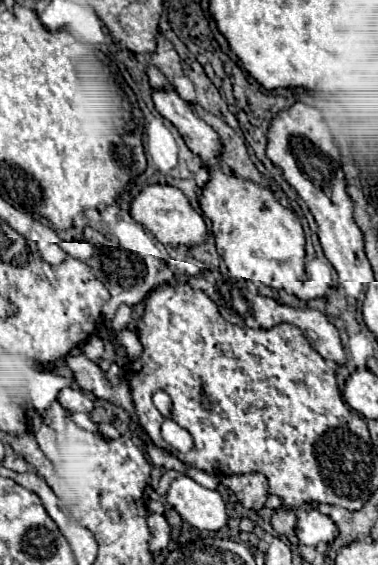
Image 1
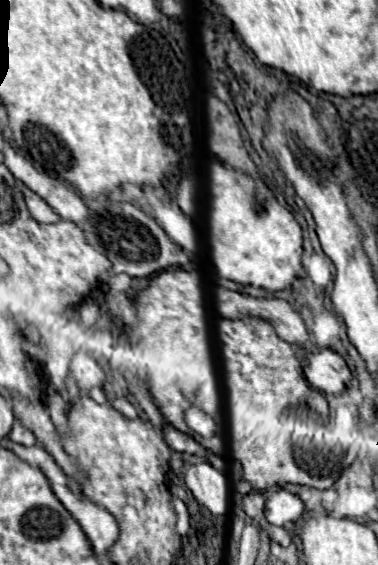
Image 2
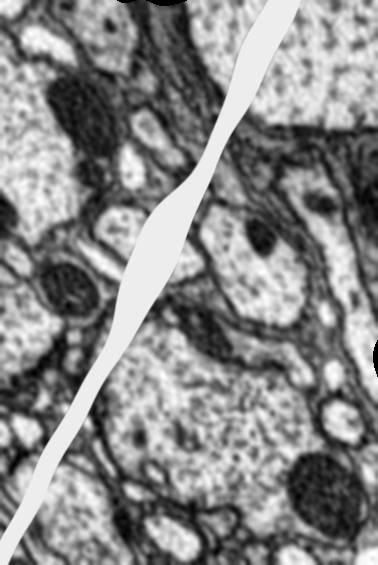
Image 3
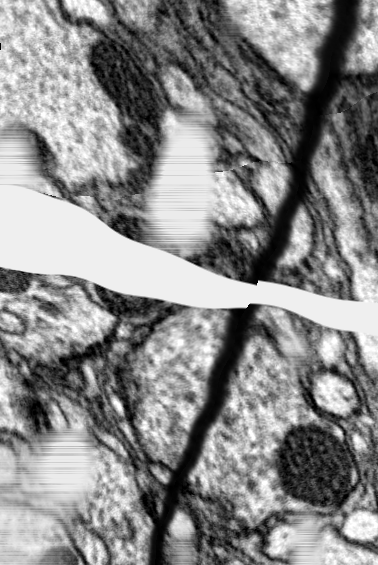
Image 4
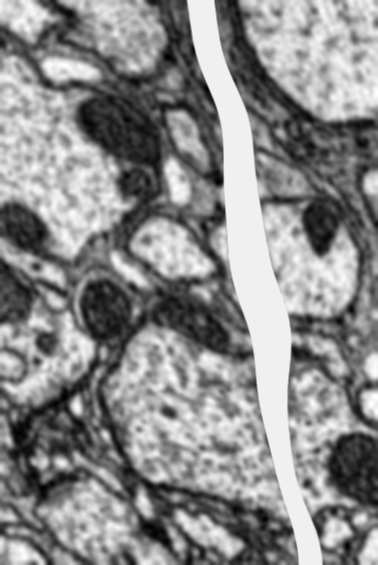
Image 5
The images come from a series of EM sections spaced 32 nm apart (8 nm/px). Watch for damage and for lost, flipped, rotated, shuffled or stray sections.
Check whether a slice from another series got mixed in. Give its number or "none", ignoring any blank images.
none

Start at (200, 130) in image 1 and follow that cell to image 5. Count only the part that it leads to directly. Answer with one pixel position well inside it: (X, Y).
(181, 124)

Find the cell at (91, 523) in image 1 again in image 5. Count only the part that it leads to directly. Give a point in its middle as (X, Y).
(85, 517)

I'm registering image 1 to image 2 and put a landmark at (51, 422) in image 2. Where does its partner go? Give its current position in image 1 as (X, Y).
(39, 449)

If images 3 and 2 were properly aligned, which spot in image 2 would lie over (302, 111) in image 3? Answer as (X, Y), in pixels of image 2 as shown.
(292, 59)

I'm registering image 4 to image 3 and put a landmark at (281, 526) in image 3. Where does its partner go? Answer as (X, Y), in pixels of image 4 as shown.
(274, 509)

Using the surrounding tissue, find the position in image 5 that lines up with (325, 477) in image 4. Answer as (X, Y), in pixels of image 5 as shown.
(375, 481)

